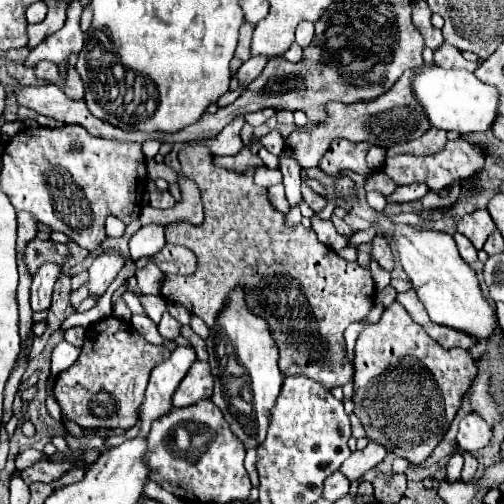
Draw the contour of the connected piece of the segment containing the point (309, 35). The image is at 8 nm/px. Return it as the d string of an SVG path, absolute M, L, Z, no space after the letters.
M300 22L296 28L296 42L302 48L308 48L312 38L314 38L314 24L312 22Z

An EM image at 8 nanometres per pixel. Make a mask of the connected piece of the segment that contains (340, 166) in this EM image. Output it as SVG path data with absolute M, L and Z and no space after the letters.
M334 140L328 154L322 156L322 162L318 162L318 168L326 174L340 174L342 170L352 170L362 176L370 176L370 168L366 166L366 148L364 144L354 144L346 140Z

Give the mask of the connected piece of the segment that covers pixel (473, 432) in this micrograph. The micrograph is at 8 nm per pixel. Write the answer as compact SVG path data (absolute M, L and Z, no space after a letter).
M470 412L460 420L460 430L456 440L462 450L476 452L484 448L490 442L490 438L492 438L492 426L488 426L486 420L482 420L482 416L478 416L476 412Z

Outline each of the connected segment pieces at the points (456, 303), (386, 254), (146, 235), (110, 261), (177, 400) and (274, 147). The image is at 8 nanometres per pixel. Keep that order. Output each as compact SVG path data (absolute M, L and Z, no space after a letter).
M378 214L378 226L386 230L396 230L394 242L400 252L404 272L410 278L412 288L418 294L418 300L428 310L432 322L470 334L476 342L490 340L498 328L496 312L482 296L476 272L462 260L458 254L456 242L450 234L434 230L416 230L406 224L394 224L386 214Z
M376 236L372 240L374 244L374 250L372 250L372 256L376 258L376 262L384 268L384 270L392 270L394 268L394 256L392 256L392 250L390 250L390 244L384 236Z
M158 224L142 226L130 238L130 254L132 254L132 260L144 258L144 256L152 256L152 254L160 252L164 244L166 244L166 240L164 240L164 228L162 226L158 226Z
M106 250L104 254L100 254L88 270L90 272L88 296L98 300L106 292L106 288L112 284L112 280L116 278L122 266L124 266L124 258L118 252Z
M196 360L190 366L188 376L182 380L178 390L174 392L172 406L176 406L176 408L190 406L206 396L212 396L212 388L214 388L214 378L210 374L210 364Z
M272 130L270 134L262 136L260 142L262 142L262 146L264 146L268 152L272 152L272 154L276 154L276 156L278 156L278 152L282 152L282 148L284 148L284 138L282 138L282 134L280 134L278 130Z

